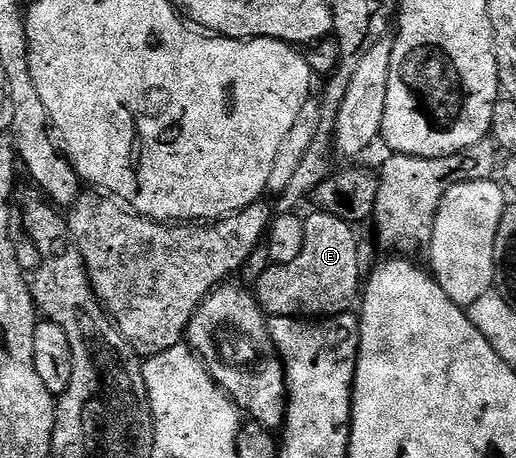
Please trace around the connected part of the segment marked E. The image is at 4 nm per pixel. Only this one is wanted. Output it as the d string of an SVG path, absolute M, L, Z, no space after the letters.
M316 210L310 211L310 216L304 217L303 226L303 250L291 262L286 264L270 264L265 269L265 273L255 282L255 295L257 304L261 307L266 317L270 316L295 316L298 318L328 318L330 316L340 316L341 313L350 311L358 303L359 297L363 292L363 272L361 276L361 252L357 249L357 236L354 225L348 224L343 218L335 218L335 214L327 214Z

